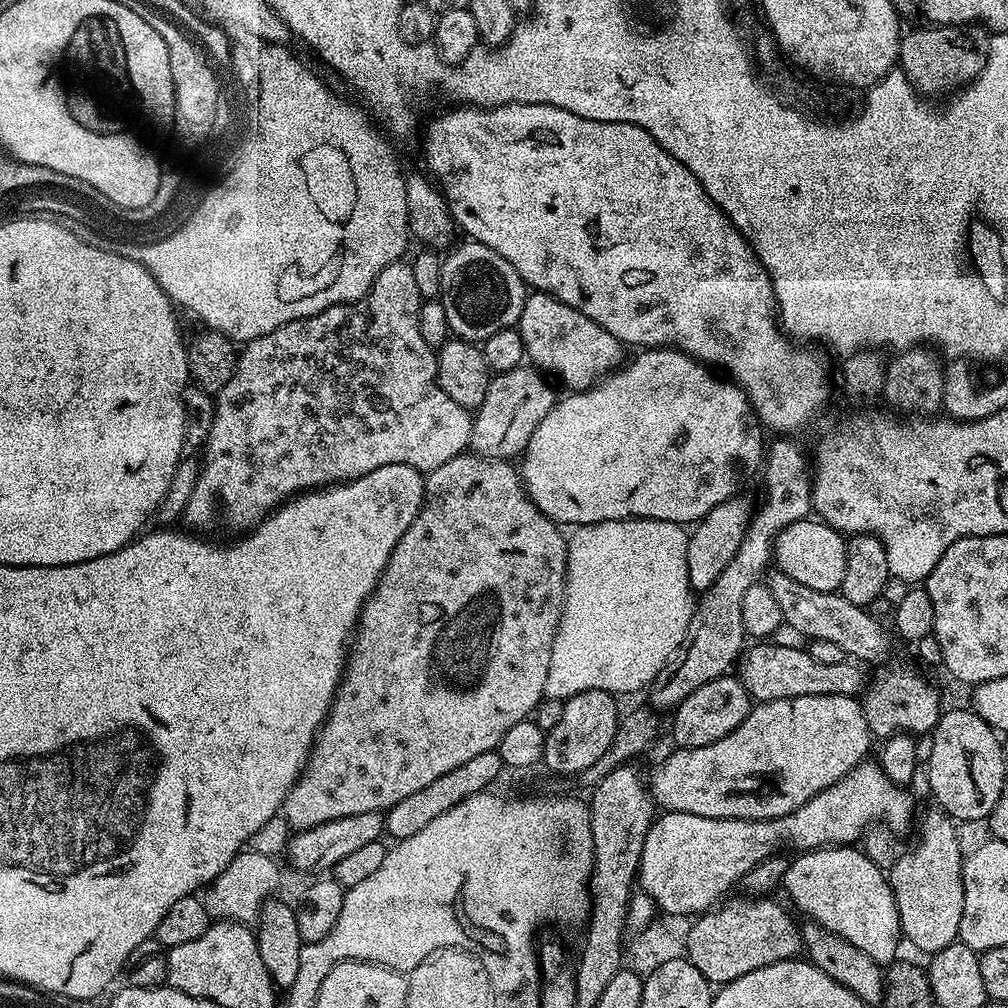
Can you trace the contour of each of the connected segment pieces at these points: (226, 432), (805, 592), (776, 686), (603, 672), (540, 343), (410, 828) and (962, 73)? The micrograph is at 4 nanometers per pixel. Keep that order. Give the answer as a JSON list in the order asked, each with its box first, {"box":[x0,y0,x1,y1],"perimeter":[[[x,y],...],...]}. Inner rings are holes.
[{"box":[184,259,473,534],"perimeter":[[[398,259],[390,266],[386,266],[386,270],[378,274],[378,278],[374,278],[370,290],[360,300],[352,304],[335,304],[310,318],[286,322],[286,326],[270,334],[247,341],[237,355],[236,369],[230,382],[226,382],[226,386],[222,386],[222,390],[215,393],[214,422],[202,449],[204,465],[201,466],[200,473],[192,484],[192,493],[184,504],[184,520],[189,524],[185,525],[189,529],[200,530],[196,528],[212,528],[217,524],[228,532],[236,532],[232,534],[244,534],[253,526],[263,522],[266,516],[272,515],[284,501],[299,496],[301,492],[357,480],[370,474],[370,470],[395,464],[410,466],[418,473],[427,474],[438,470],[438,466],[443,466],[445,462],[450,462],[450,458],[461,455],[472,442],[473,413],[467,408],[458,406],[458,402],[454,402],[450,394],[442,390],[440,381],[436,379],[437,353],[428,345],[426,338],[422,338],[422,333],[418,330],[418,310],[421,303],[422,297],[418,290],[418,282],[414,282],[411,263]]]},{"box":[762,570,893,662],"perimeter":[[[779,570],[765,571],[762,580],[767,584],[770,594],[778,598],[778,607],[782,610],[784,622],[794,626],[809,641],[821,640],[824,644],[833,644],[845,652],[841,652],[845,657],[856,662],[876,662],[887,656],[893,637],[890,632],[888,637],[887,630],[871,616],[868,608],[859,608],[854,606],[854,602],[846,602],[839,591],[810,590],[810,586],[794,582],[790,574]]]},{"box":[738,642,866,701],"perimeter":[[[756,642],[747,649],[746,659],[739,665],[738,679],[753,701],[785,700],[799,696],[855,696],[866,687],[859,663],[840,660],[815,660],[807,647],[791,649],[771,642]]]},{"box":[547,520,694,701],"perimeter":[[[607,520],[597,524],[581,524],[575,529],[568,541],[568,579],[564,582],[564,609],[560,615],[560,625],[550,650],[550,674],[548,675],[547,699],[566,701],[582,690],[606,690],[613,694],[636,692],[639,688],[647,689],[656,678],[657,669],[648,668],[648,664],[663,666],[678,650],[684,641],[684,632],[692,617],[694,593],[688,585],[688,567],[686,566],[686,532],[681,525],[668,524],[665,520]]]},{"box":[518,291,625,390],"perimeter":[[[533,291],[526,296],[518,330],[522,334],[525,357],[549,377],[557,376],[568,390],[592,387],[601,376],[616,371],[625,359],[625,345],[614,334],[586,318],[586,314],[566,306],[566,302],[550,292]]]},{"box":[383,750,505,841],"perimeter":[[[493,750],[486,754],[477,754],[476,757],[470,758],[470,762],[462,762],[462,766],[442,774],[442,778],[434,778],[434,782],[430,782],[430,786],[418,790],[418,794],[410,794],[410,798],[402,798],[402,802],[387,809],[383,813],[384,832],[392,835],[393,841],[414,838],[414,834],[418,834],[418,830],[422,830],[422,826],[434,822],[434,818],[438,818],[438,814],[446,814],[446,810],[458,806],[474,794],[489,791],[493,787],[492,783],[499,778],[500,772],[504,771],[505,766],[499,751]]]},{"box":[898,22,992,94],"perimeter":[[[977,22],[975,24],[945,24],[943,26],[924,26],[928,28],[916,28],[913,32],[905,31],[900,38],[900,55],[898,57],[898,68],[899,71],[906,74],[906,78],[912,83],[917,92],[921,94],[932,94],[928,92],[944,92],[947,93],[949,90],[959,90],[964,87],[965,84],[971,84],[974,77],[982,70],[982,66],[986,66],[986,58],[988,57],[988,47],[992,41],[989,29],[985,28],[983,24]]]}]

